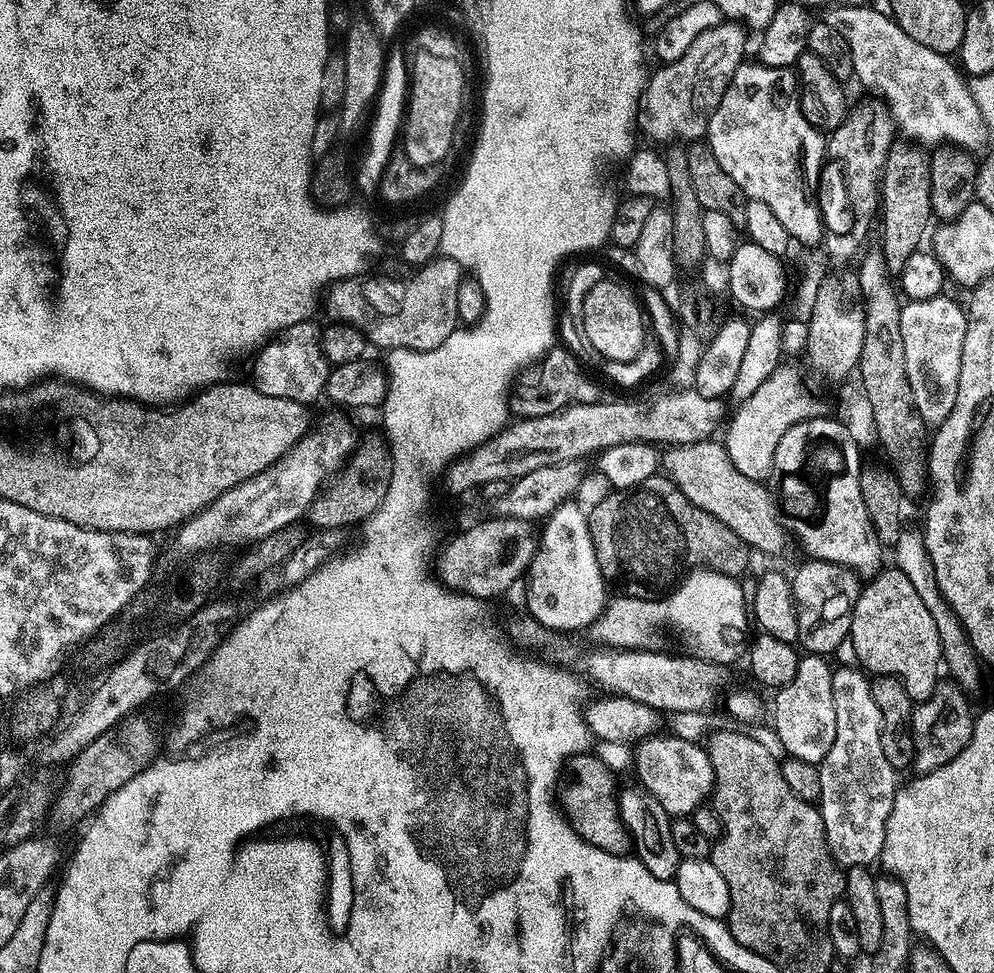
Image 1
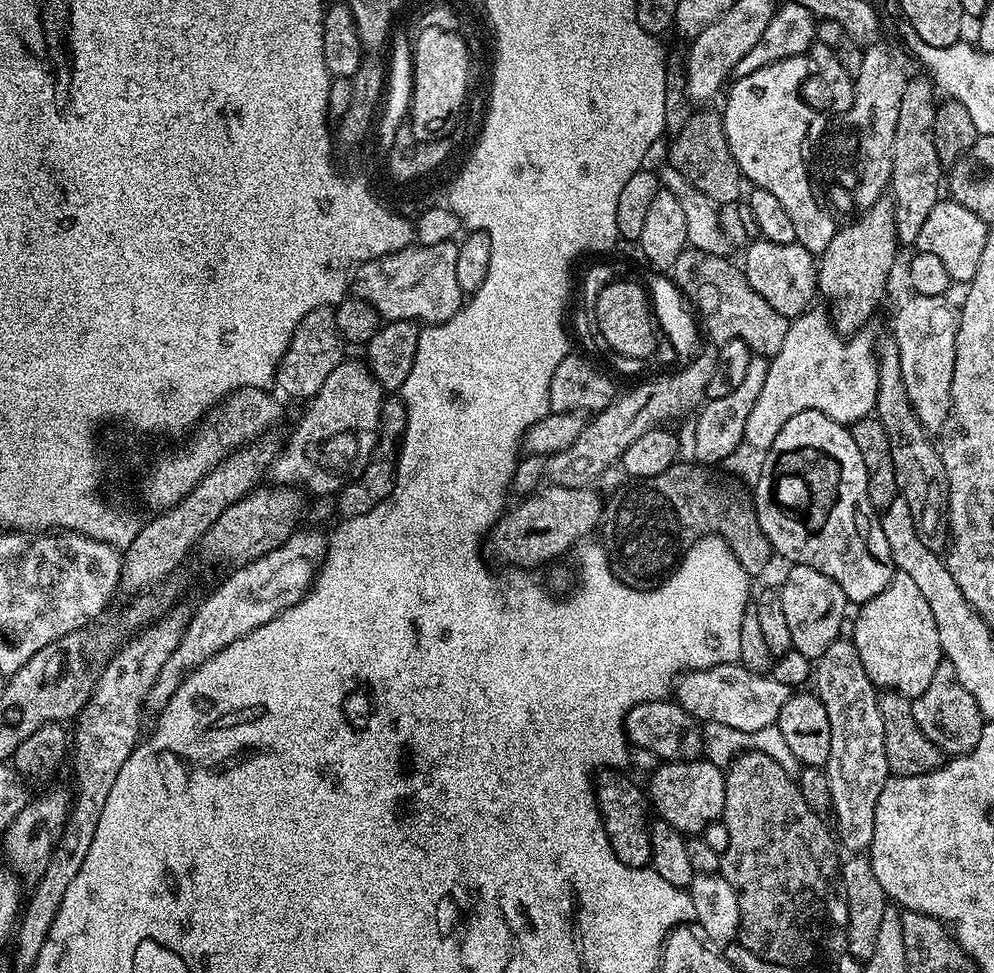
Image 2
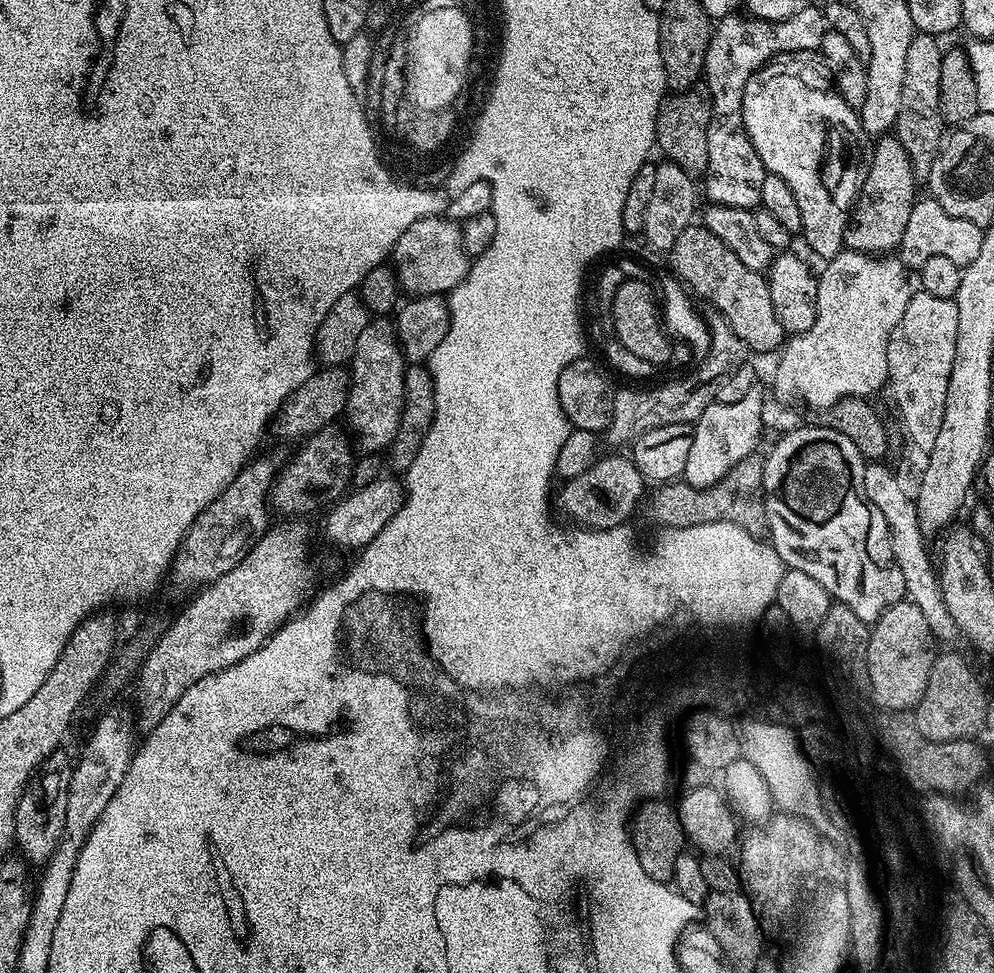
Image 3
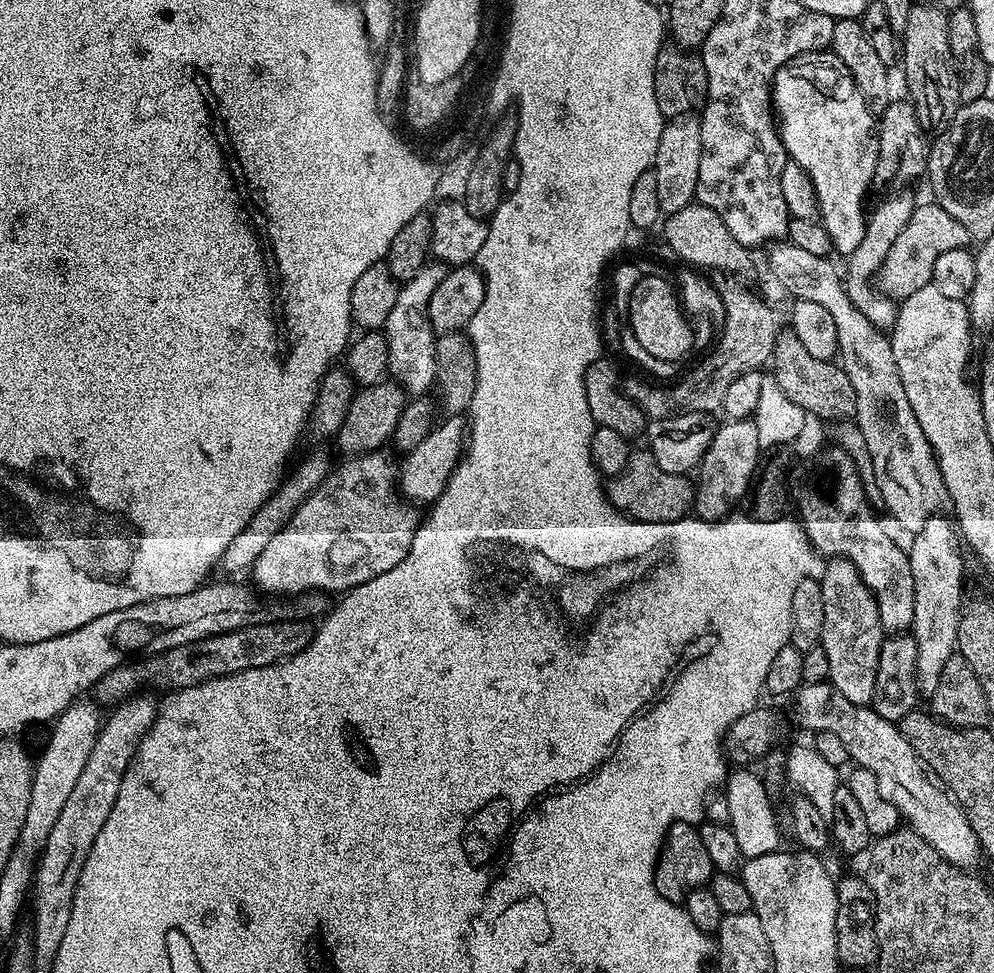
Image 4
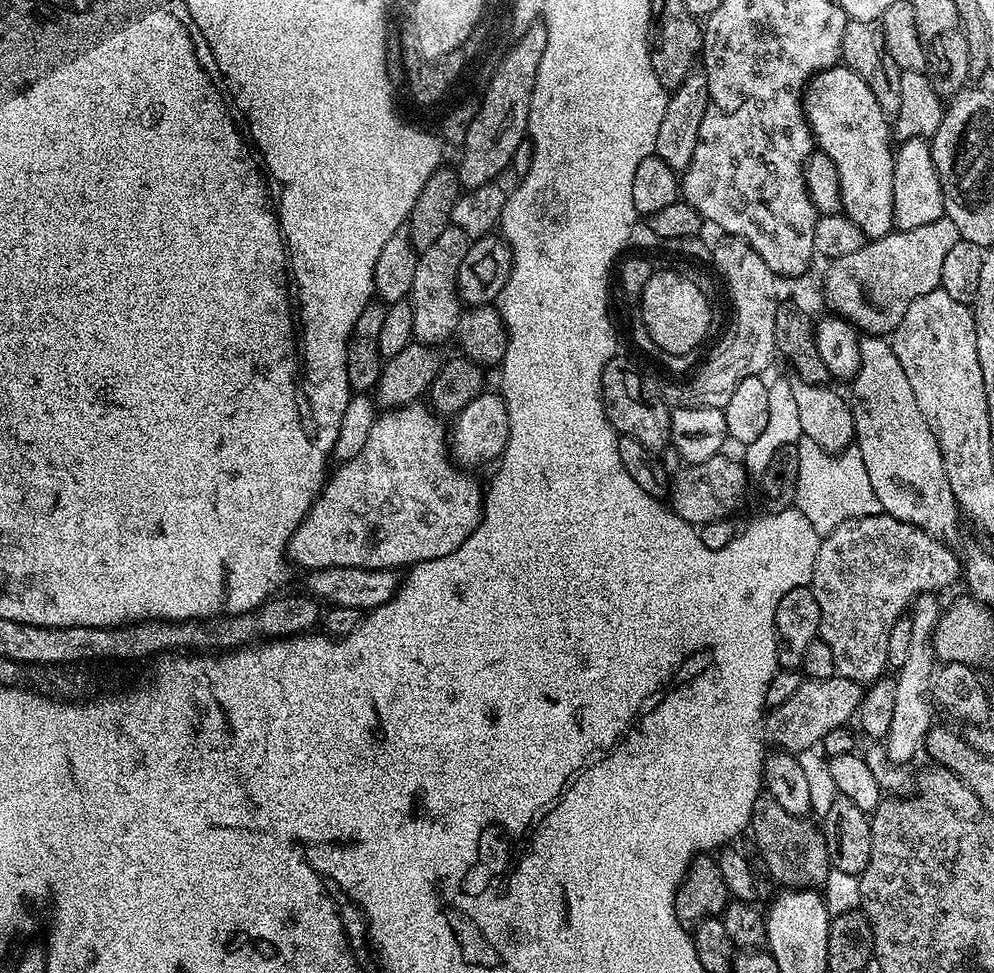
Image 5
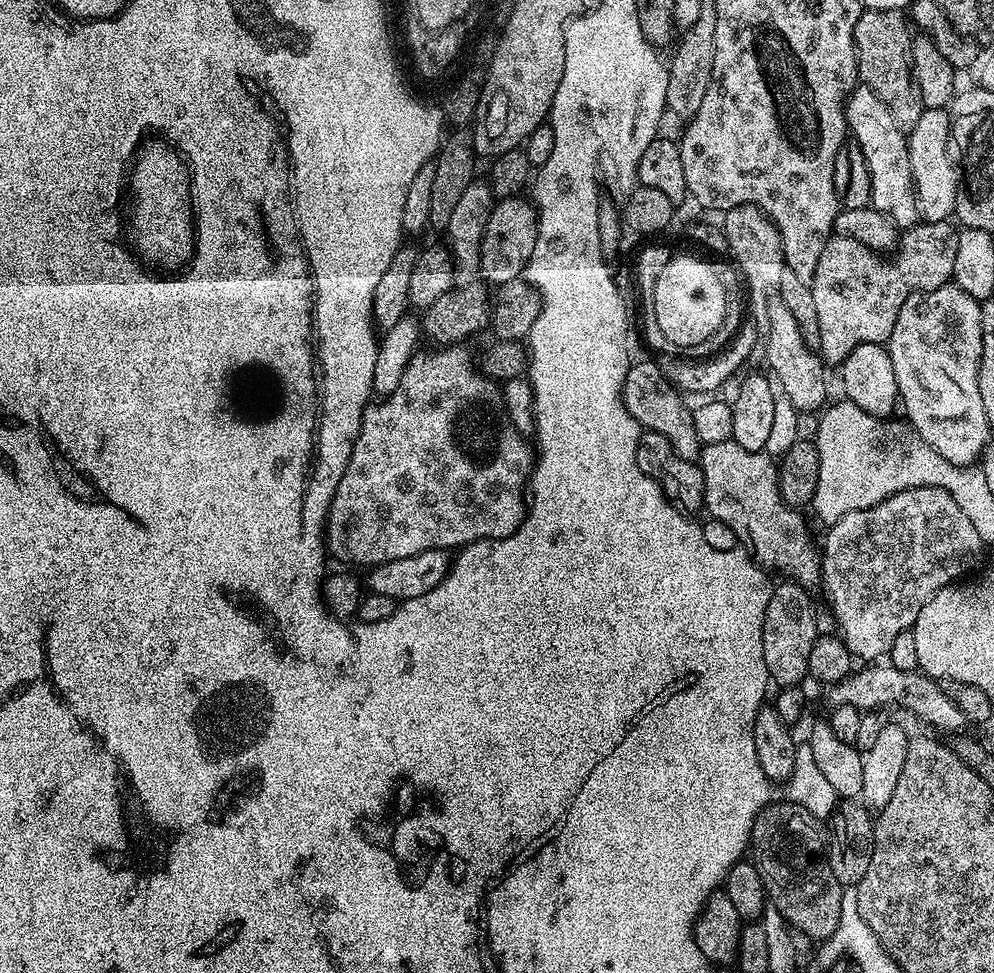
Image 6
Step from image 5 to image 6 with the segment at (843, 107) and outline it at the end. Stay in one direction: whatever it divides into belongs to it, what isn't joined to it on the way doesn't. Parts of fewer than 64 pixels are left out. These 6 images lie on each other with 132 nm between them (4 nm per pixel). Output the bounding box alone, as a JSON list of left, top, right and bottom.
[844,86,920,229]

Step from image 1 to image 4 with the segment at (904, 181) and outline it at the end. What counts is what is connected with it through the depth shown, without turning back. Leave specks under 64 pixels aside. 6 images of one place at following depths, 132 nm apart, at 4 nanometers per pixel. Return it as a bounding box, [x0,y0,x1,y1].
[902,3,960,130]

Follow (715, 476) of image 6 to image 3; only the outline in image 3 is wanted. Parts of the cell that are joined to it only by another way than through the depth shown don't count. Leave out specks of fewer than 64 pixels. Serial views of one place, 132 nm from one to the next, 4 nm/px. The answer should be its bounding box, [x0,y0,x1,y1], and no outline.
[559,455,644,528]

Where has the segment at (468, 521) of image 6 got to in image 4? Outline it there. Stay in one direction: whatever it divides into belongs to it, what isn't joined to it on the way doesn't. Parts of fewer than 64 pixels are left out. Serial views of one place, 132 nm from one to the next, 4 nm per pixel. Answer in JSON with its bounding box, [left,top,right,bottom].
[250,450,422,593]

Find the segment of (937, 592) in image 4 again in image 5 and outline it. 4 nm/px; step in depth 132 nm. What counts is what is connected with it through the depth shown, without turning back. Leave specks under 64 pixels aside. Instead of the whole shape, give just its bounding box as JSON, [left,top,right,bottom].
[882,594,942,765]

